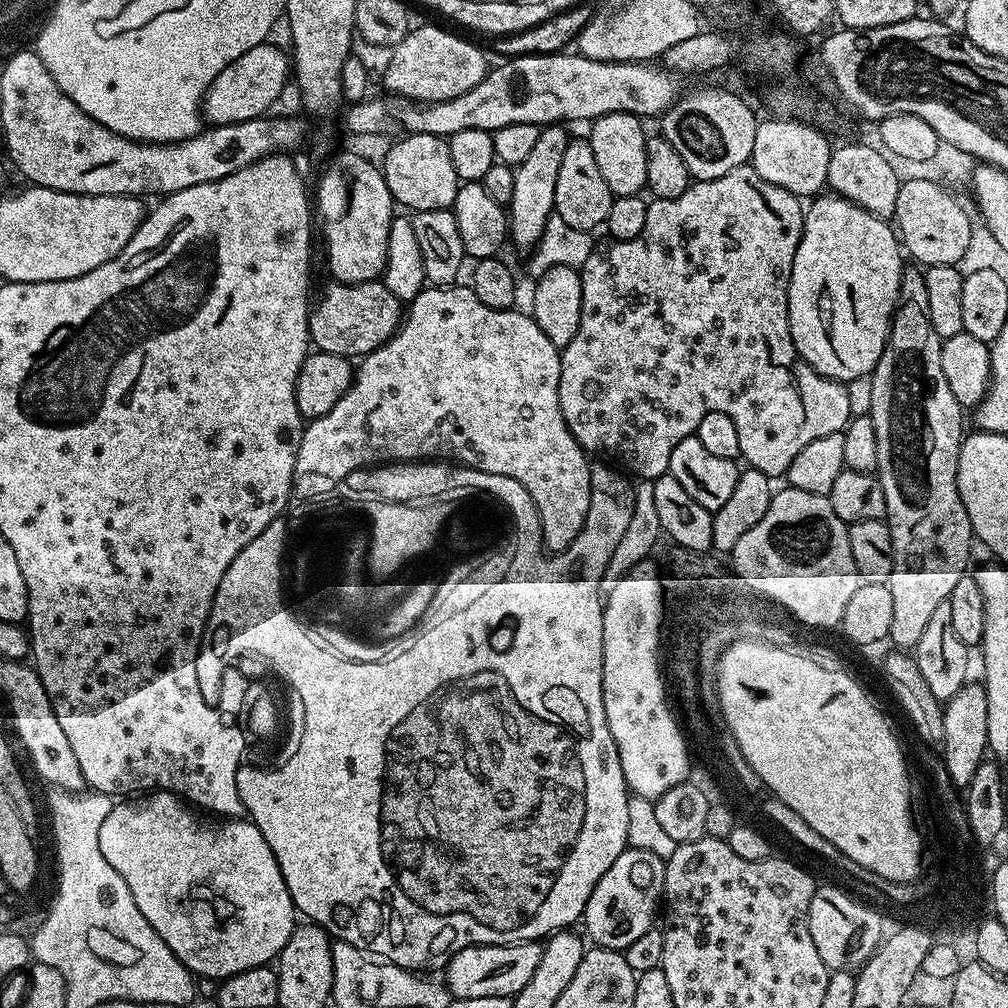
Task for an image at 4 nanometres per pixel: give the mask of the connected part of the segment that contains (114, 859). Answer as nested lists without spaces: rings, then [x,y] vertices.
[[[163,790],[153,791],[151,794],[141,795],[139,798],[129,799],[127,802],[116,802],[111,805],[106,814],[106,818],[100,822],[100,849],[102,858],[118,870],[118,874],[126,882],[128,893],[132,895],[132,900],[142,910],[146,922],[150,922],[152,929],[166,942],[166,946],[177,958],[183,962],[193,977],[204,977],[215,982],[223,982],[228,977],[238,974],[247,968],[259,968],[277,959],[280,949],[286,946],[290,934],[298,926],[298,913],[295,904],[292,902],[292,895],[284,881],[282,870],[262,834],[255,824],[245,822],[240,818],[232,818],[227,822],[216,822],[220,824],[203,824],[197,813],[189,808],[181,797]]]

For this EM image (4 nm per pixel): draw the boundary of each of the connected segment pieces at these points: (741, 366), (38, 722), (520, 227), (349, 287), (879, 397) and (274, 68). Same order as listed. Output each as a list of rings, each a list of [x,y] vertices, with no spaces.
[[[744,166],[735,172],[727,172],[722,178],[714,178],[713,180],[696,180],[688,185],[688,189],[681,194],[677,200],[657,200],[653,199],[648,206],[646,214],[646,226],[642,230],[642,234],[633,240],[618,240],[609,243],[609,248],[594,250],[584,259],[582,267],[579,269],[580,281],[582,282],[582,318],[578,326],[578,334],[574,334],[572,341],[567,344],[560,353],[560,384],[558,385],[558,402],[562,410],[562,418],[566,422],[566,426],[570,430],[572,437],[580,443],[585,453],[601,452],[604,456],[613,456],[616,460],[621,460],[626,467],[632,472],[637,472],[640,478],[651,482],[657,476],[663,476],[668,470],[668,459],[674,450],[674,446],[682,438],[693,435],[695,433],[698,422],[707,412],[721,412],[726,414],[734,422],[734,426],[738,430],[738,446],[740,447],[740,456],[748,459],[747,463],[751,467],[756,468],[762,474],[766,474],[770,478],[776,476],[783,477],[787,473],[790,462],[794,462],[794,458],[798,458],[798,454],[806,446],[810,446],[810,442],[814,442],[818,438],[826,438],[835,432],[843,432],[848,426],[849,420],[852,419],[852,411],[850,410],[850,398],[848,397],[848,389],[839,380],[830,380],[826,376],[819,376],[806,361],[798,359],[796,355],[796,347],[792,341],[792,335],[788,329],[788,283],[792,277],[792,263],[794,262],[794,254],[796,247],[800,241],[800,231],[804,228],[803,219],[796,220],[780,220],[780,216],[774,209],[768,205],[768,200],[764,197],[764,191],[769,191],[770,185],[765,182],[755,172],[752,167]]]
[[[20,662],[5,663],[8,665],[2,670],[2,682],[10,698],[12,724],[39,776],[50,784],[60,786],[59,789],[63,791],[79,793],[85,787],[84,775],[78,764],[78,758],[74,757],[66,734],[58,723],[52,700],[46,694],[45,684],[31,665],[16,663]]]
[[[559,123],[541,127],[534,151],[527,156],[526,162],[515,165],[513,192],[516,196],[510,205],[510,240],[513,245],[524,244],[527,249],[531,249],[532,244],[537,241],[540,225],[544,222],[544,212],[553,213],[558,166],[562,166],[562,154],[570,142],[570,135],[564,128],[567,127]]]
[[[379,279],[361,284],[329,283],[324,297],[315,301],[308,317],[308,338],[317,352],[363,358],[388,343],[400,330],[406,316],[405,305]]]
[[[905,271],[900,283],[900,303],[896,305],[892,327],[888,329],[888,341],[882,350],[882,358],[878,358],[870,373],[870,415],[878,446],[876,466],[882,494],[886,498],[886,523],[892,539],[892,569],[887,581],[891,592],[888,638],[900,650],[910,650],[916,646],[934,610],[947,601],[955,583],[965,575],[966,568],[963,566],[968,558],[968,543],[974,540],[970,518],[956,490],[956,455],[960,452],[962,439],[962,405],[951,393],[946,374],[942,374],[941,343],[928,313],[928,281],[925,273]]]
[[[263,42],[246,50],[237,60],[227,64],[225,68],[209,83],[208,91],[204,93],[202,101],[202,116],[209,125],[241,124],[247,120],[259,120],[264,112],[284,92],[284,83],[290,80],[290,60],[284,57],[280,48],[275,48],[272,42]]]

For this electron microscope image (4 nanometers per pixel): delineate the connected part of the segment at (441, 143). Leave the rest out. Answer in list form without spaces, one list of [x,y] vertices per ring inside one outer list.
[[[412,132],[408,134],[405,140],[400,140],[388,152],[388,157],[382,163],[382,171],[384,173],[384,181],[390,190],[393,201],[397,205],[405,204],[406,207],[412,208],[413,213],[425,212],[426,210],[434,210],[435,208],[451,209],[458,181],[454,174],[454,166],[450,162],[450,150],[448,149],[448,141],[442,136],[431,136],[425,132]]]

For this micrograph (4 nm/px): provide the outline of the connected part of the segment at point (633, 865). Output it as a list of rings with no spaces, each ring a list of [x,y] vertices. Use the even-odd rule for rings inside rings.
[[[625,847],[594,886],[582,913],[582,924],[588,927],[601,948],[623,950],[657,923],[658,909],[664,895],[665,857],[645,848]]]

